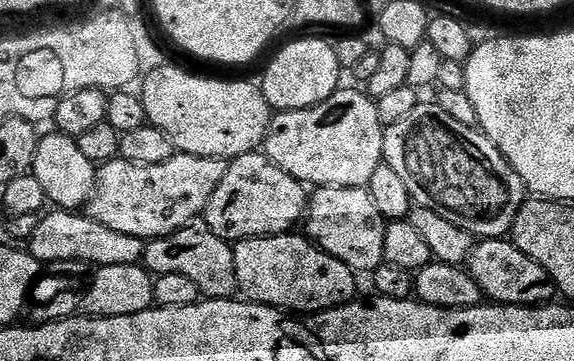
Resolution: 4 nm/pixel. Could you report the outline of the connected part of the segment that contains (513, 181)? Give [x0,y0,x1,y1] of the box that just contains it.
[382,102,528,238]

